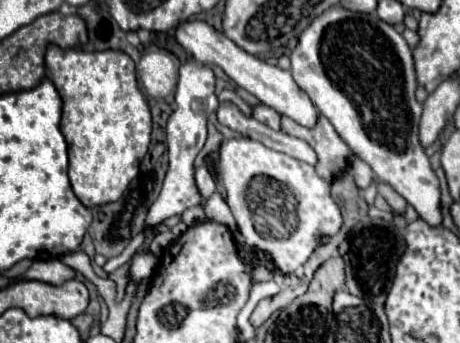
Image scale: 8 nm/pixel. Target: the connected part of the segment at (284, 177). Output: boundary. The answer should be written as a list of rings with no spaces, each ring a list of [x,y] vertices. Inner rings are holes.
[[[250,138],[222,142],[218,156],[220,156],[222,184],[226,190],[226,202],[236,218],[244,242],[252,248],[266,252],[282,274],[294,274],[308,262],[314,250],[318,250],[322,244],[328,244],[328,240],[334,234],[338,234],[342,226],[342,210],[330,194],[330,184],[316,174],[314,166],[290,158],[282,152],[270,150],[264,144]]]

